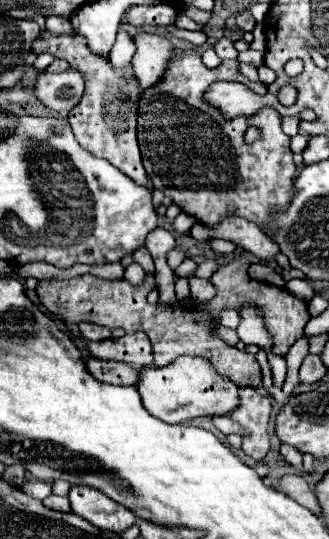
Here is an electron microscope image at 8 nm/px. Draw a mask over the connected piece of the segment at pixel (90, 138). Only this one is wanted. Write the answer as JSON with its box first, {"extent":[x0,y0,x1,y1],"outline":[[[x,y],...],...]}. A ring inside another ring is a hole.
{"extent":[32,32,148,186],"outline":[[[46,32],[46,38],[36,40],[32,44],[32,50],[36,54],[50,52],[56,58],[64,58],[66,62],[70,62],[72,68],[82,70],[84,80],[86,80],[86,90],[84,90],[80,104],[74,106],[68,116],[68,122],[70,122],[72,132],[78,138],[80,146],[84,146],[98,158],[112,162],[118,170],[128,174],[128,178],[132,178],[136,184],[148,186],[148,176],[144,172],[140,148],[138,148],[138,140],[136,140],[136,104],[138,104],[138,96],[140,96],[142,88],[138,86],[132,70],[128,70],[126,78],[118,78],[116,72],[110,68],[108,58],[100,58],[100,56],[92,54],[86,46],[86,40],[80,34],[54,36],[54,34]]]}

